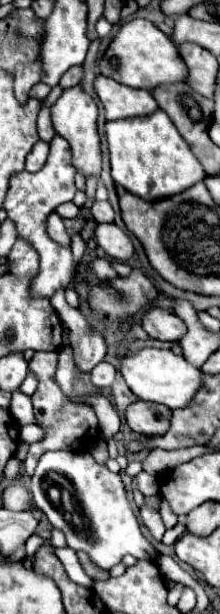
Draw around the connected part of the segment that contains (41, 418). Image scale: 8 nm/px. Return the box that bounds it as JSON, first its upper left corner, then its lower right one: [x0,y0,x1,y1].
[23,352,99,476]

